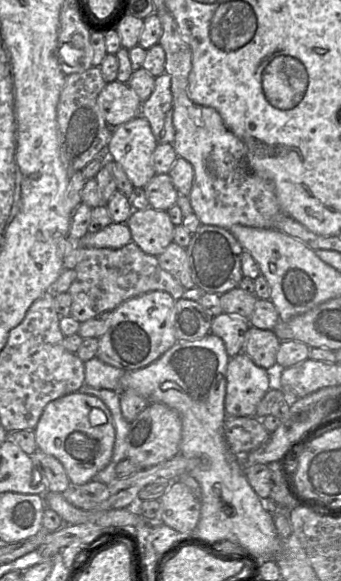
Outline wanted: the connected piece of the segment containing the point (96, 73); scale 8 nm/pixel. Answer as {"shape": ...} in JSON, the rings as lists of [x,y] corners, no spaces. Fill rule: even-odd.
{"shape":[[[93,66],[84,72],[66,75],[57,105],[57,123],[62,160],[70,175],[82,171],[97,156],[106,155],[104,153],[112,135],[112,127],[97,104],[98,95],[106,83],[100,67]]]}

